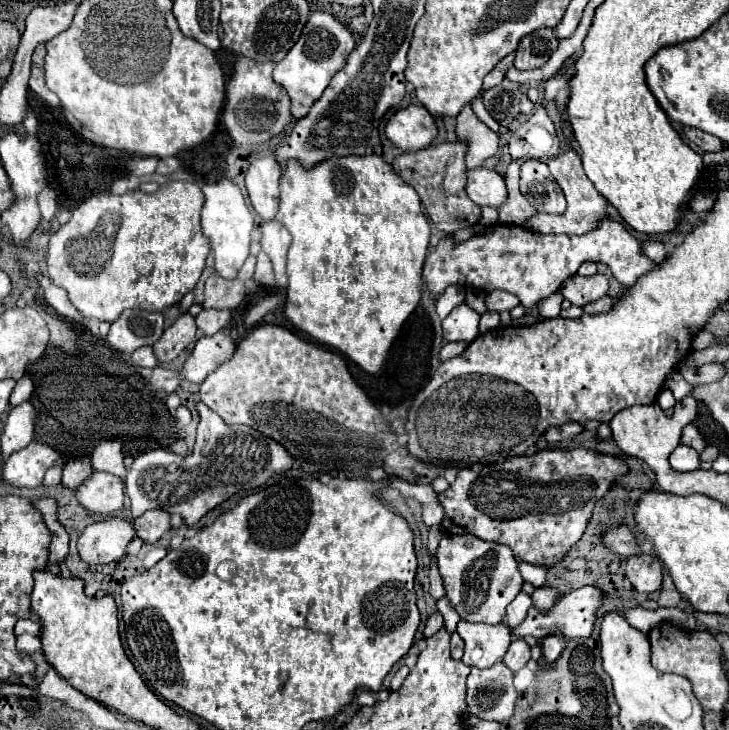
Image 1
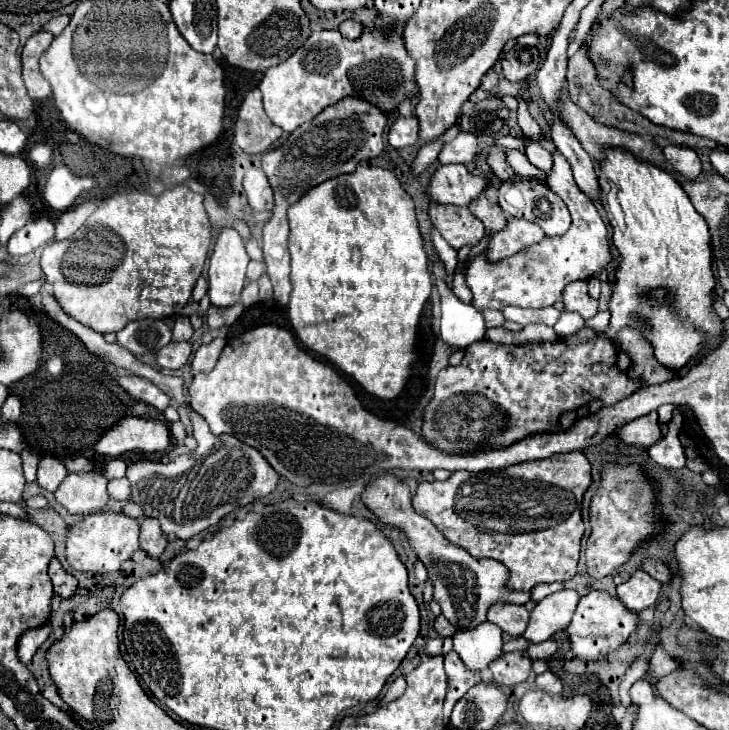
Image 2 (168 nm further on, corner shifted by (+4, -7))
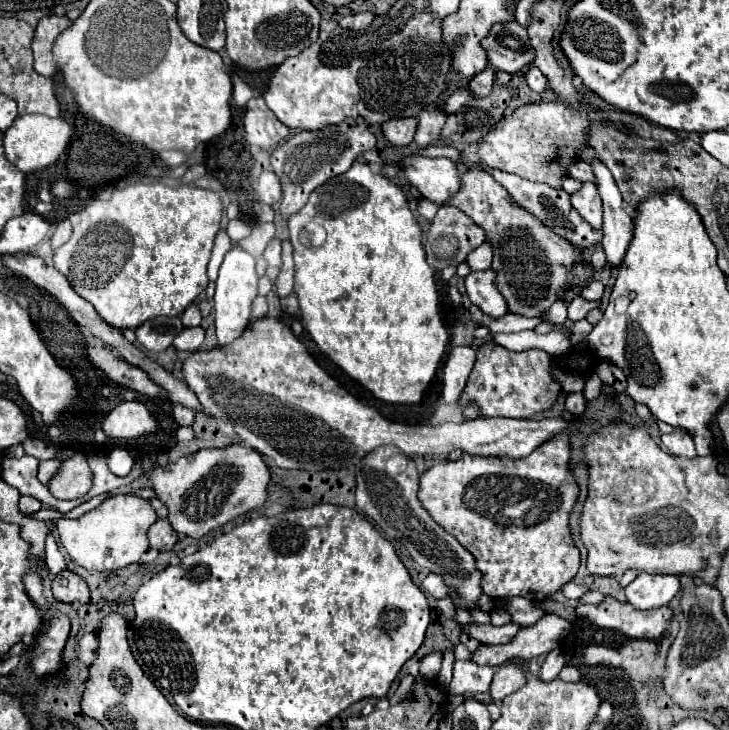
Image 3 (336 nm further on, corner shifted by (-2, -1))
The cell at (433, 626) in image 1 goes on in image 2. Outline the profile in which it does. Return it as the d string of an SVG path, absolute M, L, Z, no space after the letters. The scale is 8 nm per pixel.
M438 616L436 618L436 622L434 622L434 630L442 636L442 638L446 638L446 636L454 636L458 630L444 618L444 616Z

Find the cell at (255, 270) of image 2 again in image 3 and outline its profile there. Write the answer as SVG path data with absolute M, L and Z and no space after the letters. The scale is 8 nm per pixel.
M272 238L272 242L268 244L268 248L264 250L264 260L266 260L266 276L270 276L270 280L274 282L280 274L282 268L282 256L280 256L280 240Z

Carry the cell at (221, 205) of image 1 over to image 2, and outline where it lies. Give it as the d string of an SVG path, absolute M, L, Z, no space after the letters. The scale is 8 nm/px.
M224 228L216 240L214 252L210 256L210 268L208 268L208 296L210 296L210 304L216 308L230 308L234 304L240 302L240 292L244 288L246 282L246 266L248 266L250 258L242 246L242 238L234 228Z

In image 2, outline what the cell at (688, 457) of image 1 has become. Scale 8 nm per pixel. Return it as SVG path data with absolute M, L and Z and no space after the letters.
M678 408L674 410L672 422L666 430L666 434L662 436L660 442L652 444L648 448L648 454L654 462L658 462L664 468L684 468L686 466L686 456L684 456L684 448L680 444L679 433L682 426L683 417Z

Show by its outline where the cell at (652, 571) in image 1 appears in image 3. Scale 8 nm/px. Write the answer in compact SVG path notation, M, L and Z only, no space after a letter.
M640 572L636 580L626 586L626 600L638 610L666 606L680 590L680 582L672 574Z

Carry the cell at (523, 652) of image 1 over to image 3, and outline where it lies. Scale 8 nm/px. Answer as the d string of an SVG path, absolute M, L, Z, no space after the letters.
M506 660L504 664L496 666L490 694L492 694L494 702L502 702L508 694L520 690L524 684L526 684L526 666Z

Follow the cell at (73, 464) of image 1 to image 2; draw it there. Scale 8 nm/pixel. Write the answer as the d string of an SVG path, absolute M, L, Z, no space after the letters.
M46 456L46 458L40 458L40 464L38 464L38 486L46 492L54 492L60 482L64 480L64 476L68 474L66 466L62 460L56 460L52 456Z

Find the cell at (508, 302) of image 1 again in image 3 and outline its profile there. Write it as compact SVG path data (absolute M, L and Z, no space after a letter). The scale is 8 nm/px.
M558 300L556 304L552 304L541 317L542 320L549 320L554 324L564 324L566 318L568 318L568 312L566 312L566 302L564 300Z

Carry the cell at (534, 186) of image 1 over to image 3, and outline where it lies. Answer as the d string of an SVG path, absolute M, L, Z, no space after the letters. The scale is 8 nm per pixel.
M490 170L490 174L510 192L510 196L514 198L514 202L524 208L526 212L530 212L534 218L538 218L542 224L546 224L554 234L566 238L568 242L572 242L574 246L580 248L590 248L592 244L598 244L602 240L602 230L600 232L592 232L590 224L586 224L586 220L582 220L582 216L572 208L570 204L570 194L564 190L556 190L548 184L540 184L540 182L530 182L524 180L516 174L506 174L502 170Z

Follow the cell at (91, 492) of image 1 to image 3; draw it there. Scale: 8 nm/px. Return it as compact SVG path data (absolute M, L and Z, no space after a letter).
M74 454L62 462L62 468L54 480L50 480L48 490L58 500L76 500L90 492L92 488L92 470L86 462L86 456Z

